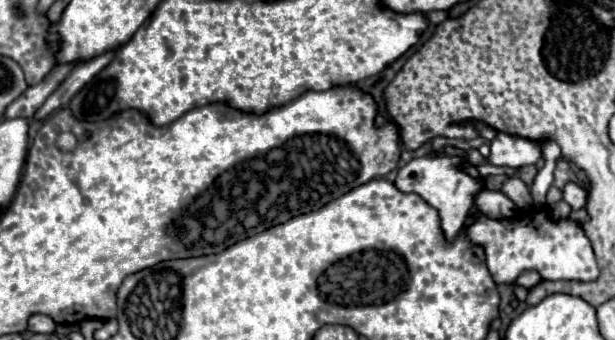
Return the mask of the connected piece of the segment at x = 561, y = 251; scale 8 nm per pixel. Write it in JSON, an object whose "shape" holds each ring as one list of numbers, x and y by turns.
{"shape":[[545,208,517,212,517,216,513,216,513,218,491,218,487,214,481,214,465,230,467,230,471,244,483,248,487,268,489,268,489,274,493,276,495,284,511,284,525,270,537,270,543,280,583,280,583,282,587,282,587,280,595,280,599,276,595,252,593,252,593,246,589,244,589,238,585,236,583,226,571,218,553,220]]}

